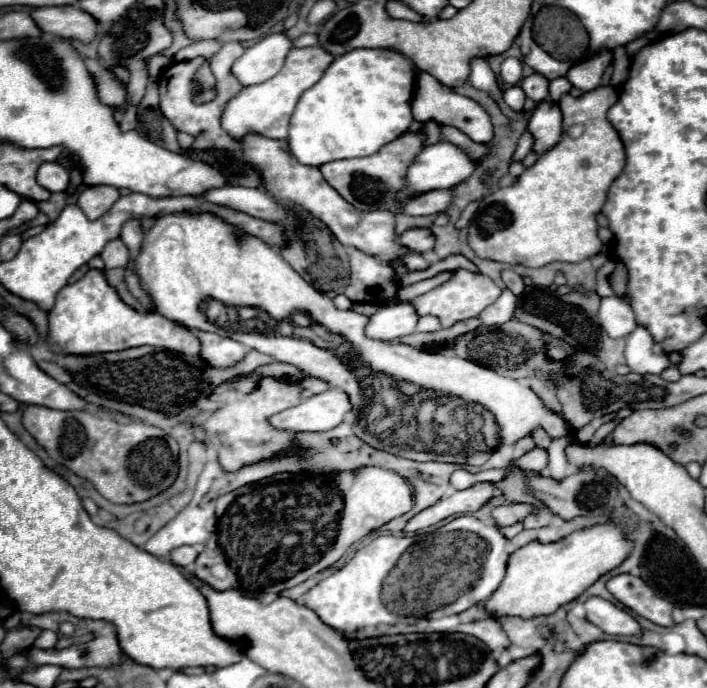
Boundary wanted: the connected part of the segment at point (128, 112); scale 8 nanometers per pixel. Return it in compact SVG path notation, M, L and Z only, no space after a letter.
M130 104L126 110L124 110L124 118L120 122L120 128L122 130L134 130L136 128L136 112L138 112L138 106L136 104Z

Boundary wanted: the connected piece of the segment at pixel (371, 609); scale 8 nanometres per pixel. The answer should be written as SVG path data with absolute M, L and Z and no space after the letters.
M378 536L368 546L360 548L348 564L344 564L328 578L320 580L306 594L302 594L298 602L314 610L326 626L332 626L342 634L350 634L362 628L376 628L378 624L392 624L392 612L388 612L380 600L382 580L412 544L412 536Z

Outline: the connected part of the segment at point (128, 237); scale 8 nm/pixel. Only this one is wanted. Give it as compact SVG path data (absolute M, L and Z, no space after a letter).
M130 218L130 220L124 222L122 232L120 232L120 238L122 238L122 242L128 246L128 250L130 250L132 256L136 256L138 250L140 250L142 234L144 234L144 230L142 230L142 222L140 222L140 220Z

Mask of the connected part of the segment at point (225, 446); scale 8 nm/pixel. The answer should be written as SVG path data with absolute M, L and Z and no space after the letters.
M266 376L260 380L260 384L254 392L246 394L246 398L240 398L236 394L236 390L228 390L228 394L214 394L210 400L222 402L222 406L216 408L202 426L206 430L206 440L210 440L222 456L222 460L220 460L222 468L232 472L246 464L258 462L262 458L270 458L276 452L292 452L292 454L298 452L298 450L290 448L294 436L288 432L282 432L282 430L274 430L268 424L268 416L296 406L302 400L300 392L302 392L302 388L298 384L286 384L276 378Z

